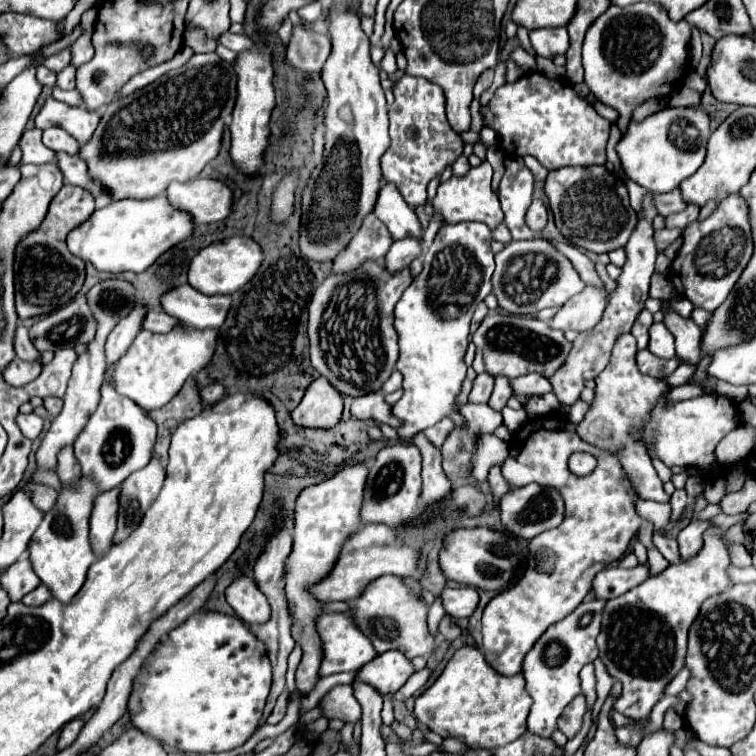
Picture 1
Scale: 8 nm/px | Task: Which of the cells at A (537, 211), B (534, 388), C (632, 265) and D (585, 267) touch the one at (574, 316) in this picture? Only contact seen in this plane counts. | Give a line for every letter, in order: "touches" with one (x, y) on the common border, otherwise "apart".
A: apart
B: apart
C: touches (601, 319)
D: touches (594, 284)

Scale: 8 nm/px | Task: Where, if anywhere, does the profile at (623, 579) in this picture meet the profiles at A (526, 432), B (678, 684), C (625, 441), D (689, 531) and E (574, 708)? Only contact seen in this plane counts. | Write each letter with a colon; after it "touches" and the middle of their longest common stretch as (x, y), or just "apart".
A: touches (600, 572)
B: apart
C: apart
D: apart
E: apart

